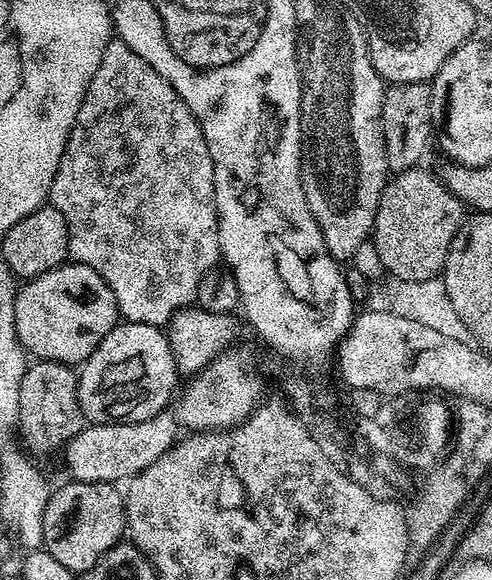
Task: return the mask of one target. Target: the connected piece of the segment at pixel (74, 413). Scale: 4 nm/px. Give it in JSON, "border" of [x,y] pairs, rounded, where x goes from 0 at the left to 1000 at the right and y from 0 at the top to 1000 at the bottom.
{"border":[[[122,622],[67,624],[45,650],[37,674],[35,741],[73,781],[120,776],[171,738],[171,717],[157,684],[161,648]]]}

